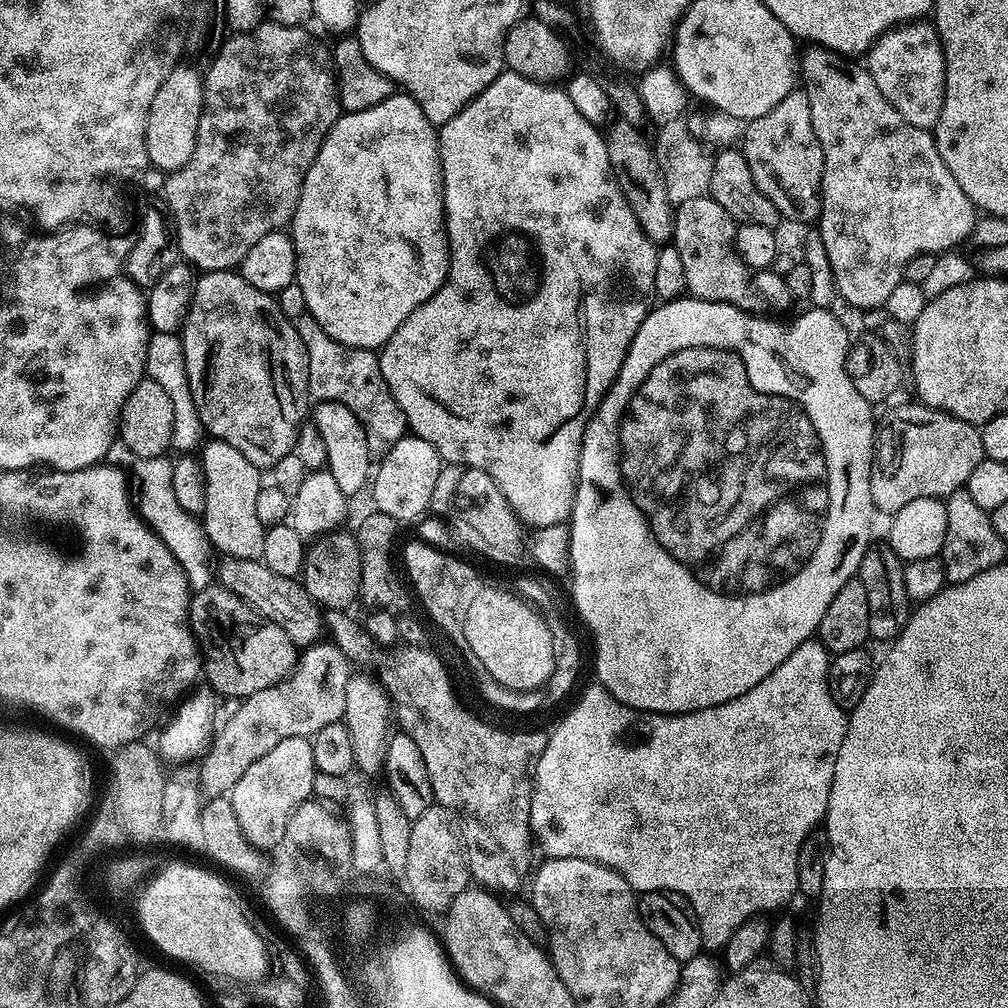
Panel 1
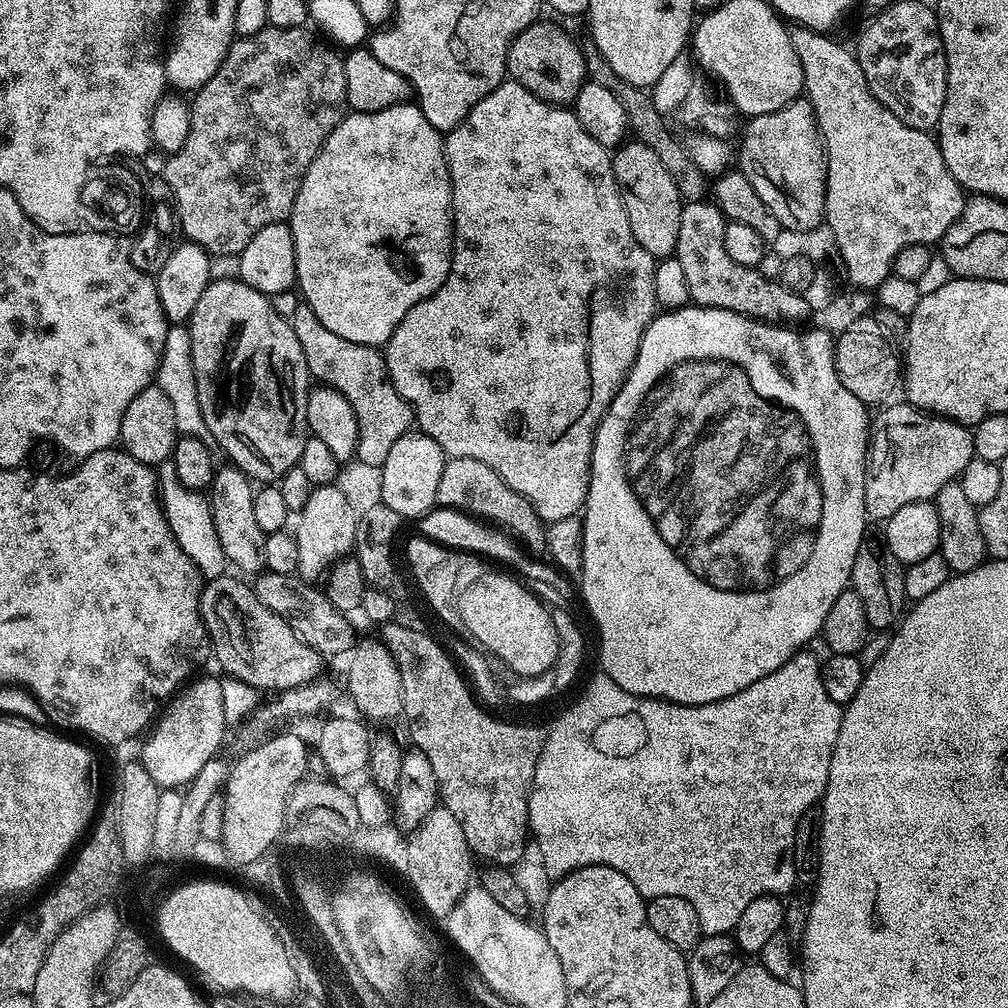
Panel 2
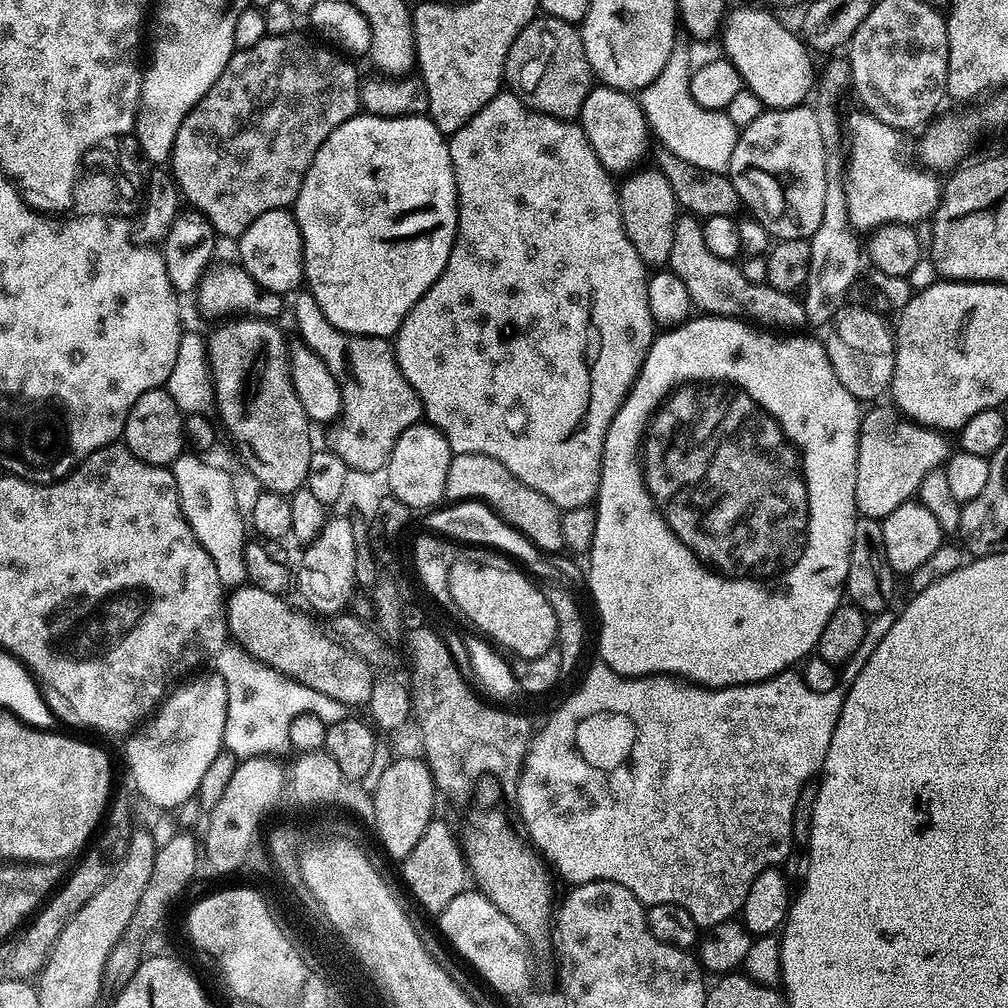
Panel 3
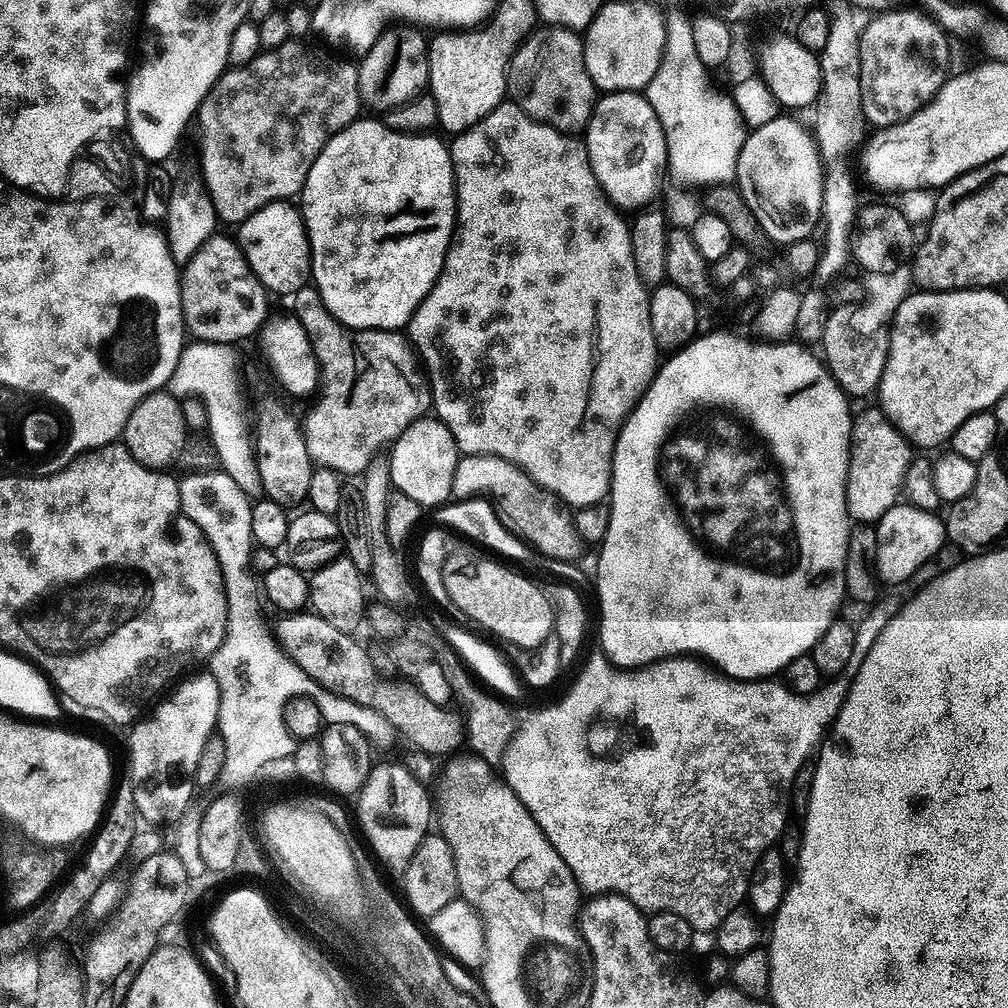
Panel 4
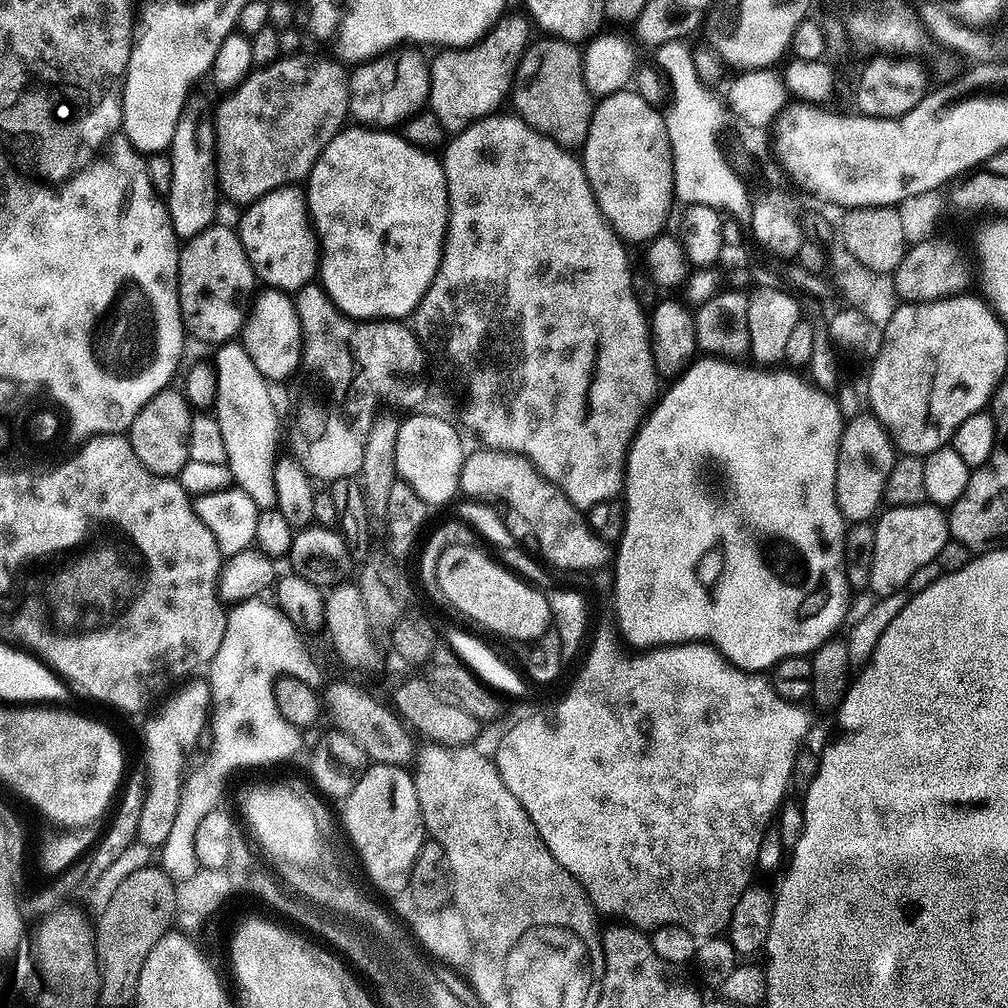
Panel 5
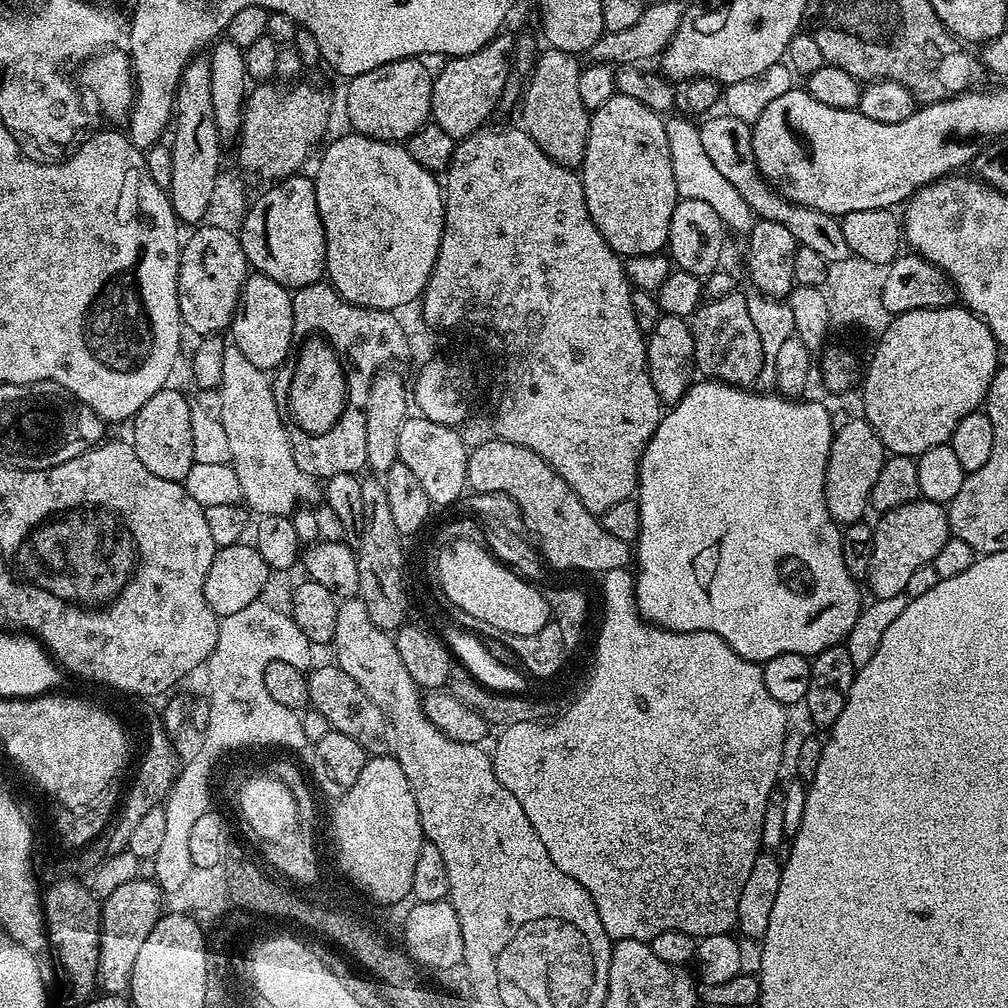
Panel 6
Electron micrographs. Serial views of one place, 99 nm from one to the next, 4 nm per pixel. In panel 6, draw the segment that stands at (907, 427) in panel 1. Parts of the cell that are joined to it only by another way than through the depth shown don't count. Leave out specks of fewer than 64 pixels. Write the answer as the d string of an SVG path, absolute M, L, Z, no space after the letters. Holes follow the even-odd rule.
M867 420L848 422L835 429L824 475L824 493L826 506L837 524L859 524L865 519L864 511L869 511L874 481L878 479L885 459L884 443Z

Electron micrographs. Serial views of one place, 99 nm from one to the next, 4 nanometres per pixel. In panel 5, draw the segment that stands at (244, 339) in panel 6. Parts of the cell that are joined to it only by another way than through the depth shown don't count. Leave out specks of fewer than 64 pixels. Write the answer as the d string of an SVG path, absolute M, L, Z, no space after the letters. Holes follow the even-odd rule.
M265 287L257 291L252 301L252 311L244 323L242 343L250 362L270 382L288 380L302 368L300 355L304 349L302 330L296 313L296 301L289 293L279 292L276 288Z

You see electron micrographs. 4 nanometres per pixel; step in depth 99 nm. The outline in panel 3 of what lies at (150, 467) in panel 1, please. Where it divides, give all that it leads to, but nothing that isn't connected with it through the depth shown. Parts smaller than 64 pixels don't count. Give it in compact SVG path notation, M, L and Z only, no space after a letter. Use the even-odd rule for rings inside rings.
M182 454L170 465L178 486L182 514L190 530L194 530L194 538L198 538L206 554L210 554L221 582L225 586L240 586L248 579L244 565L246 520L240 517L240 504L236 501L236 488L232 485L231 474L204 460L196 454Z

